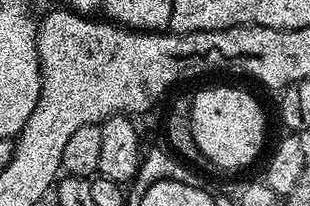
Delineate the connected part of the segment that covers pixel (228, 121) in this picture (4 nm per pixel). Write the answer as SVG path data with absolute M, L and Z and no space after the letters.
M208 86L192 94L192 131L198 148L214 167L240 170L260 154L264 146L264 110L248 90L236 86Z

